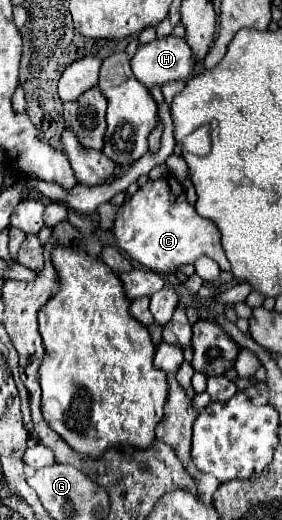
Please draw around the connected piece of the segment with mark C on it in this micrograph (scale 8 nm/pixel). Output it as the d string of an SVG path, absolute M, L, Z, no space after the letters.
M174 176L148 180L140 186L130 202L120 206L114 236L118 246L126 250L132 260L158 274L164 274L176 266L194 264L200 256L212 258L224 272L230 270L228 258L220 246L220 232L216 230L216 224L196 214L186 200L184 188Z

